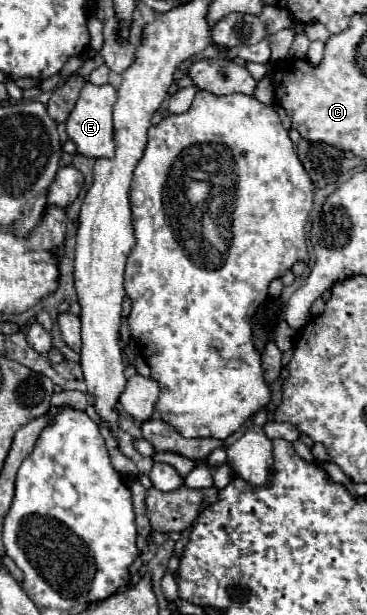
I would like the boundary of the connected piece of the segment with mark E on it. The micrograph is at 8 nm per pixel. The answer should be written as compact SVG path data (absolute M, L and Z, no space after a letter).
M89 80L83 84L79 100L73 112L67 118L67 134L77 144L77 152L93 158L111 158L115 152L113 144L113 104L117 100L117 90L111 84L91 84Z

